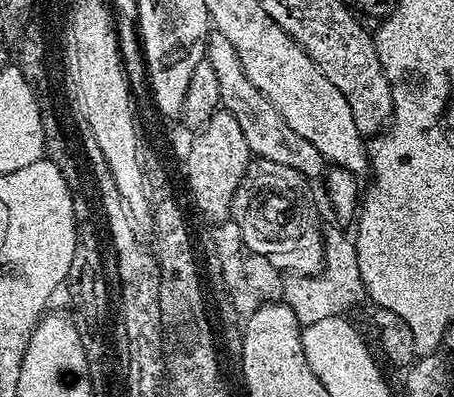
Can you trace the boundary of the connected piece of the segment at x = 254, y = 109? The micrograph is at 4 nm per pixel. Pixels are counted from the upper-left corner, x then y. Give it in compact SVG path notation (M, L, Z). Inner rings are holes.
M214 32L207 42L207 59L211 63L211 68L215 71L215 76L219 78L219 95L224 112L235 115L235 120L239 123L239 128L247 138L247 147L254 158L270 161L271 163L283 163L283 167L291 167L299 171L301 176L312 179L326 172L327 162L321 153L303 135L295 135L291 127L275 111L275 107L270 101L260 93L247 79L243 71L243 63L239 63L239 55L235 55L235 47L231 47L231 42L227 40L227 35Z

